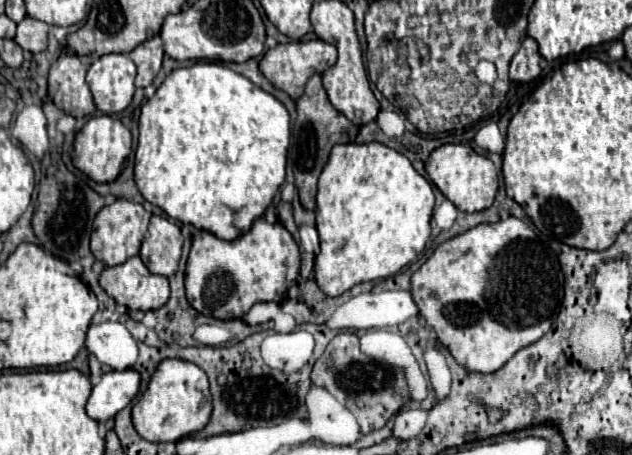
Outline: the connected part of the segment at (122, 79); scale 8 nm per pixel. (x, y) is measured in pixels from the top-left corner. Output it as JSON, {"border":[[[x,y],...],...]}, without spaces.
{"border":[[[105,54],[87,72],[95,106],[103,114],[117,114],[131,104],[135,92],[133,80],[135,64],[127,54]]]}

